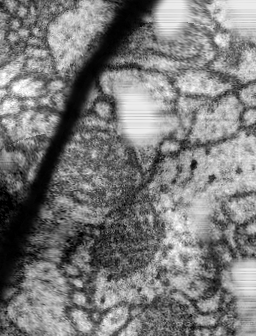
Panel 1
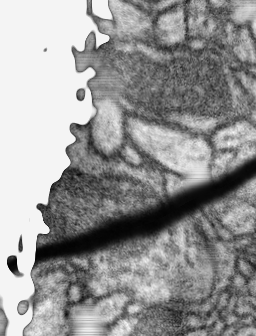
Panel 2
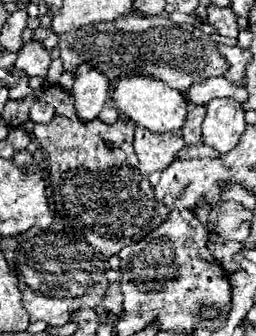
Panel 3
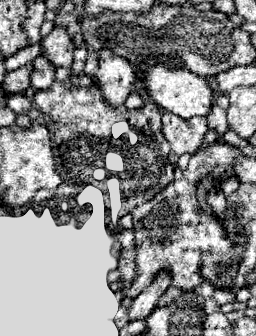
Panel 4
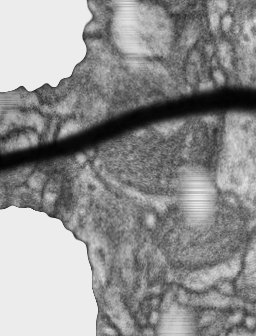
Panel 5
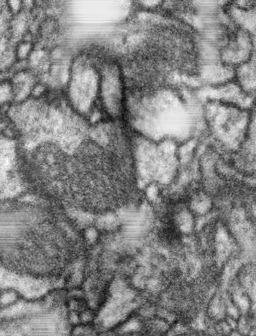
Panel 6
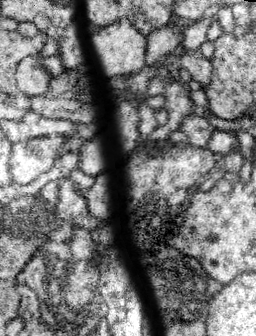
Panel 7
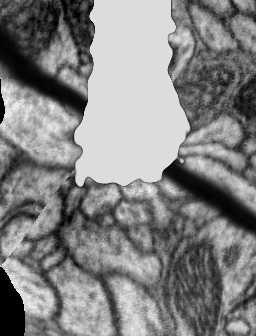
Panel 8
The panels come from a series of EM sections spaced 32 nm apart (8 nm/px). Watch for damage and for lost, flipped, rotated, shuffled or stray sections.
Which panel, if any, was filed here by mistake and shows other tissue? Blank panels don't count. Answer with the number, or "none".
8

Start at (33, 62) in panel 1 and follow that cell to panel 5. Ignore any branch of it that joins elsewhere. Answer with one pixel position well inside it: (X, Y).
(194, 65)

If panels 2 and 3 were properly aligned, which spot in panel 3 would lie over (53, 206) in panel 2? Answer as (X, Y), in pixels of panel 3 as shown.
(58, 206)

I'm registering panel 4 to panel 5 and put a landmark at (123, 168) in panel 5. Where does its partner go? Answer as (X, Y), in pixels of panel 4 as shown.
(147, 174)

